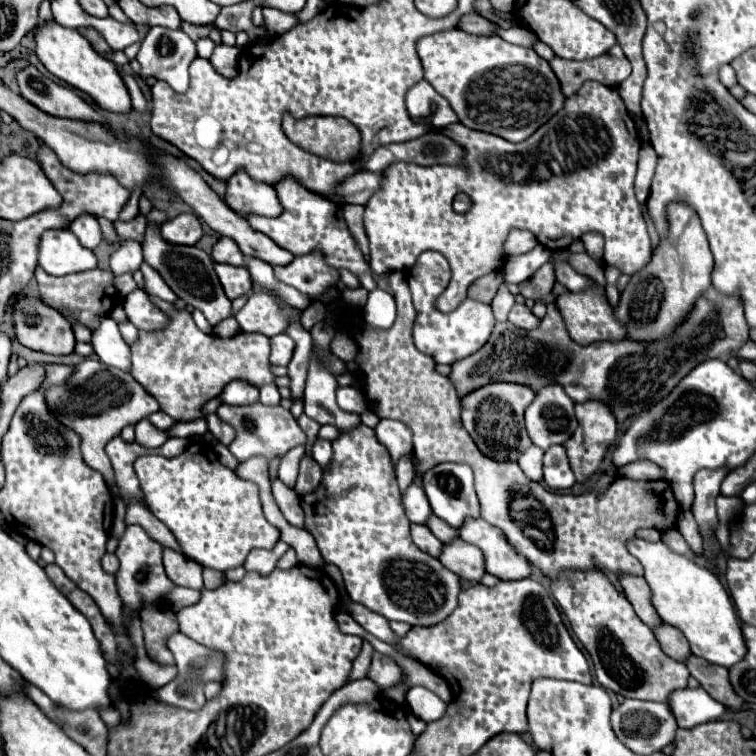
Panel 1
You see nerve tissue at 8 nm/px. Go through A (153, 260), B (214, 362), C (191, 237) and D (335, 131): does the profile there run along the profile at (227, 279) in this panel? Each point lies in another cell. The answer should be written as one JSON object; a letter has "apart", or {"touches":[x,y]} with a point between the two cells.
{"A":{"touches":[220,283]},"B":"apart","C":"apart","D":"apart"}

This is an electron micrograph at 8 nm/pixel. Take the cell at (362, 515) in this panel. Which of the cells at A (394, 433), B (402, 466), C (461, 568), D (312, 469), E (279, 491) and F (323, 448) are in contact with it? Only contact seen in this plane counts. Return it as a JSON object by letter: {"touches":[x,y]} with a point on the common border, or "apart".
{"A":{"touches":[383,446]},"B":{"touches":[396,478]},"C":{"touches":[448,568]},"D":{"touches":[316,486]},"E":{"touches":[302,511]},"F":{"touches":[331,457]}}

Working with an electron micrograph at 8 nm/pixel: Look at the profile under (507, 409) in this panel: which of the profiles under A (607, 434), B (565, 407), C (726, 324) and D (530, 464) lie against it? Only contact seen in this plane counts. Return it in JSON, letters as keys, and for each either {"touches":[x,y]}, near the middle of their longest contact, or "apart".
{"A":"apart","B":{"touches":[524,422]},"C":{"touches":[501,381]},"D":{"touches":[522,451]}}

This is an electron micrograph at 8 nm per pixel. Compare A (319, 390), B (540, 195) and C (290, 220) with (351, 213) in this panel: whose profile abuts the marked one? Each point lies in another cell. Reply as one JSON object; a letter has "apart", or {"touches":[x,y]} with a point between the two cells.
{"A":"apart","B":{"touches":[365,231]},"C":{"touches":[351,235]}}

